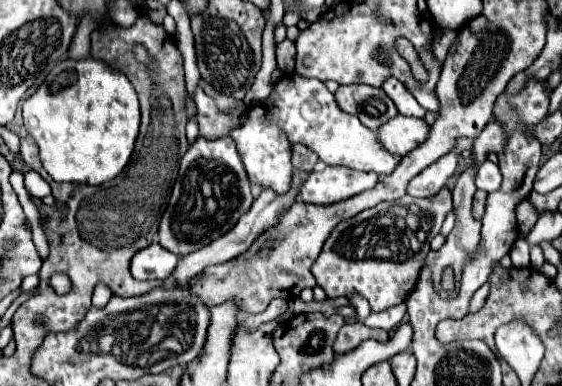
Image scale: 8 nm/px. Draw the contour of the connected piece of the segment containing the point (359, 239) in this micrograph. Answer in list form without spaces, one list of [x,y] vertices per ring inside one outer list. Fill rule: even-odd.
[[[443,187],[435,197],[419,199],[405,195],[399,201],[379,203],[349,221],[341,221],[325,241],[311,269],[317,285],[325,289],[327,297],[361,293],[369,301],[373,313],[399,305],[415,287],[419,269],[429,253],[429,243],[441,231],[441,223],[449,211],[451,193]]]

